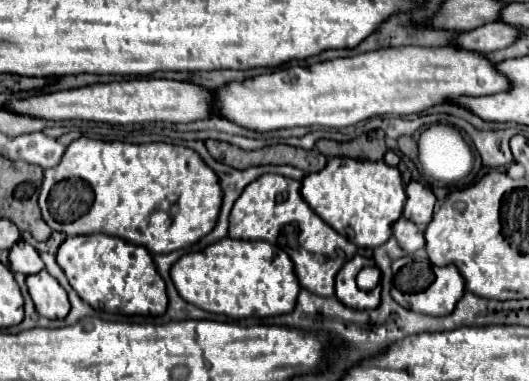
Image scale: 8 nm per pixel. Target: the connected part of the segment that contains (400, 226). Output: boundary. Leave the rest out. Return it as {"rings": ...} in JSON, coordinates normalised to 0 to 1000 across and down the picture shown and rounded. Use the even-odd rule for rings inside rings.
{"rings":[[[754,572],[743,588],[743,619],[750,625],[750,640],[773,667],[792,656],[803,640],[803,625],[800,625],[800,609],[792,604],[792,593],[784,593],[781,583],[762,577],[762,572]]]}

